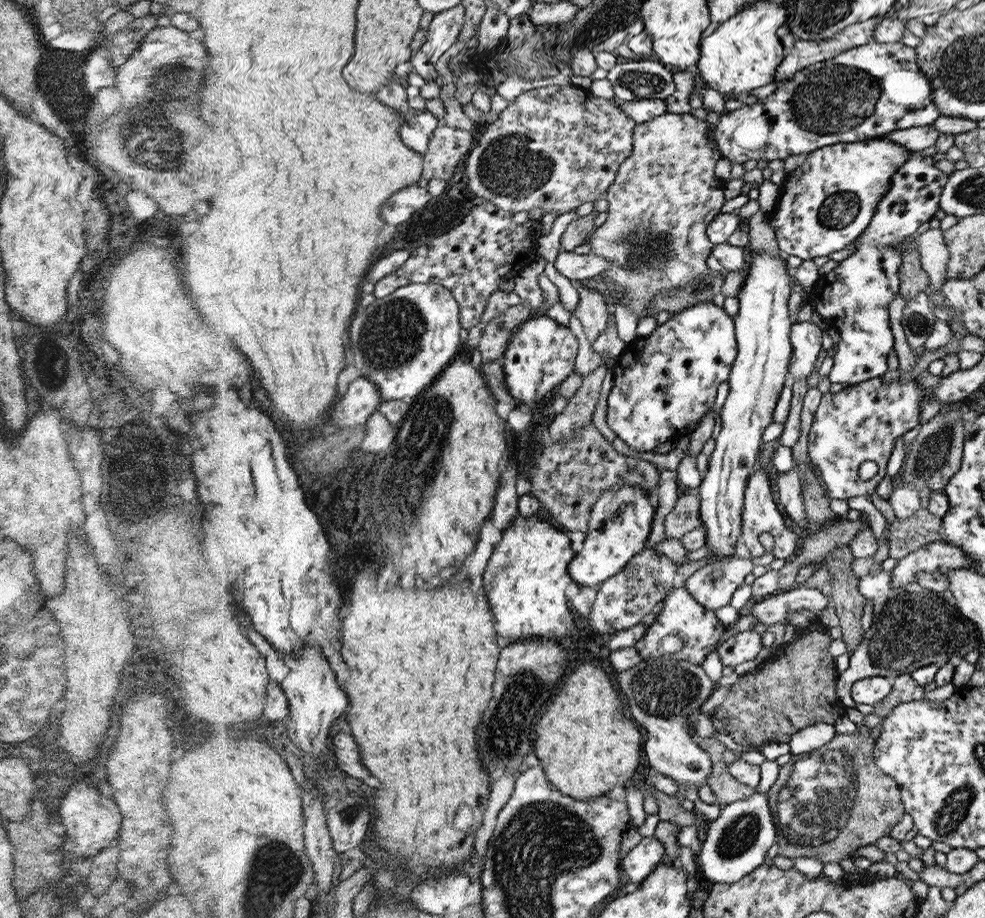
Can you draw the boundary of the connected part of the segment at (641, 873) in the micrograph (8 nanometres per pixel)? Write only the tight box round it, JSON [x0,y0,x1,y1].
[622,835,666,884]

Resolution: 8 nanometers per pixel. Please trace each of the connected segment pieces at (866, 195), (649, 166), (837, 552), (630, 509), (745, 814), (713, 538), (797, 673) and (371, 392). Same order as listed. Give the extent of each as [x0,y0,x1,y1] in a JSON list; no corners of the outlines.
[[768,139,911,260],[588,113,726,319],[821,545,867,653],[569,483,656,587],[696,791,776,884],[696,250,792,561],[712,627,849,746],[330,375,383,430]]

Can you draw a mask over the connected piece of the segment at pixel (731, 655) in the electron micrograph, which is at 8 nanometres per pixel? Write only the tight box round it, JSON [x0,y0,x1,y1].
[716,630,765,666]

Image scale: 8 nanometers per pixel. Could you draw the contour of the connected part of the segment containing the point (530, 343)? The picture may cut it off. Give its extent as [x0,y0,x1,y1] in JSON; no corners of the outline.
[503,315,578,410]

